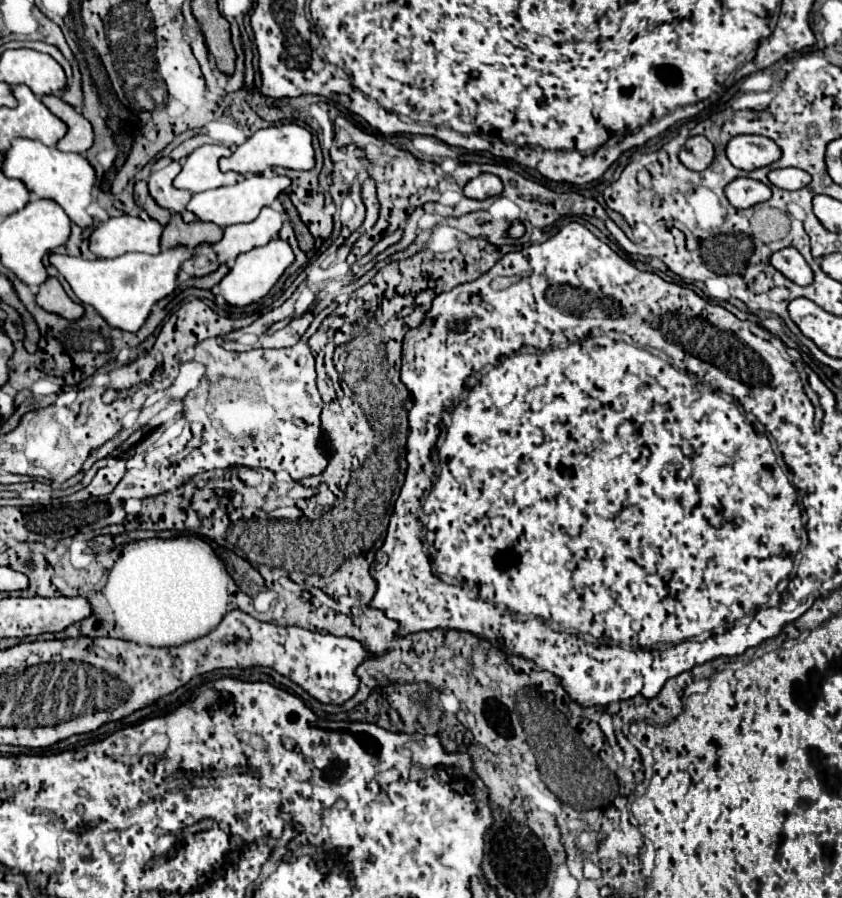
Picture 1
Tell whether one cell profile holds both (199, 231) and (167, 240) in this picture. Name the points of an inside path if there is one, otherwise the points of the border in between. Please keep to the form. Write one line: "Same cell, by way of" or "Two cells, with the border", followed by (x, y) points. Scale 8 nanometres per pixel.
Same cell, by way of (183, 238)

